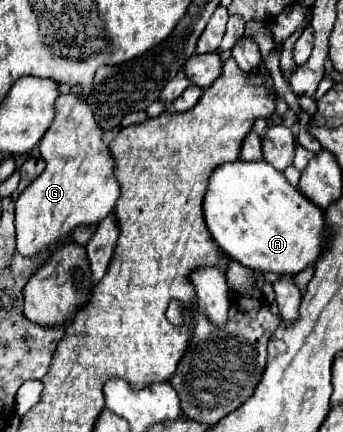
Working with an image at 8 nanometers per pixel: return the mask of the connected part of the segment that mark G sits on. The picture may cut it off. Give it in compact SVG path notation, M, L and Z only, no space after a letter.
M66 94L58 98L54 108L54 122L40 142L40 154L46 162L46 168L42 176L36 178L16 200L16 250L22 256L34 256L42 250L48 250L52 244L60 244L78 224L98 224L112 212L120 196L120 184L114 178L114 158L110 158L108 146L102 142L104 132L94 122L94 112L90 106L74 94Z

